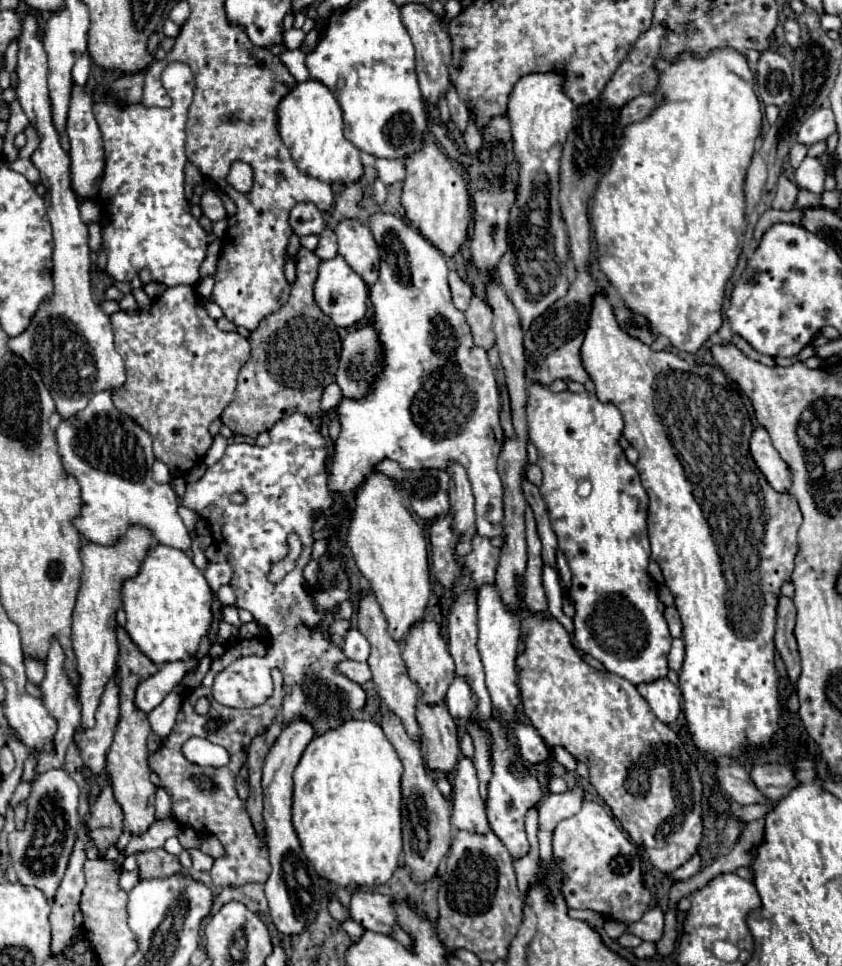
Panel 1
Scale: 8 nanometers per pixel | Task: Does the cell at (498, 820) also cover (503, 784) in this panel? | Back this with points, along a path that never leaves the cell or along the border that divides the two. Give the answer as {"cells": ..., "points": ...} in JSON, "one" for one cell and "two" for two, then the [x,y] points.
{"cells":"one","points":[[496,785]]}

